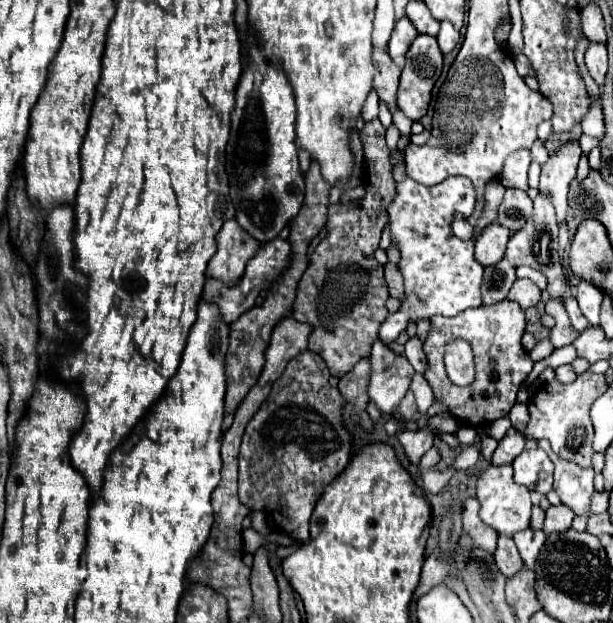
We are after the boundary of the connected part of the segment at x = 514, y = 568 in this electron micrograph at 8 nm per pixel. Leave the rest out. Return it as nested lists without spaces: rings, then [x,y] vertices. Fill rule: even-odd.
[[[500,536],[498,538],[498,548],[494,552],[494,560],[496,560],[498,570],[506,578],[512,578],[522,568],[522,558],[520,558],[516,546],[514,546],[514,540],[512,538],[506,538],[506,536]]]

